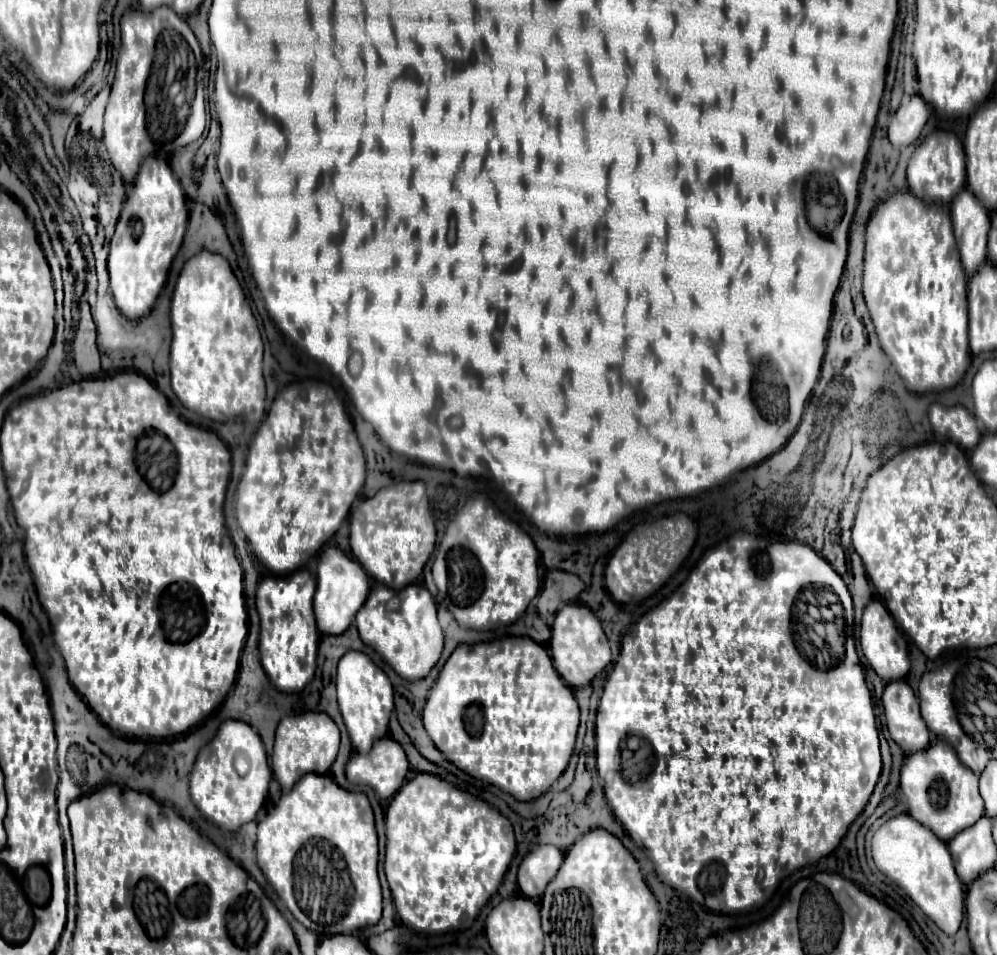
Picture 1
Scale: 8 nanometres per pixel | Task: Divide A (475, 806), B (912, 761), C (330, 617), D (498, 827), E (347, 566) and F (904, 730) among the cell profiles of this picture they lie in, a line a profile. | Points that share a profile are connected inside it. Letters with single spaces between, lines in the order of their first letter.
A D
B
C E
F

